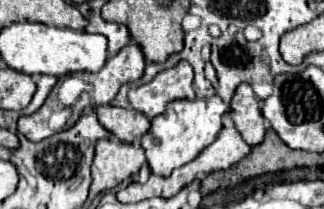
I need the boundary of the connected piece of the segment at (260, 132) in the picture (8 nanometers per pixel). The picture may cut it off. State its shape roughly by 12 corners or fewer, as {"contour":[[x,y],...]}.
{"contour":[[252,85],[236,89],[230,115],[250,147],[260,145],[266,125]]}

